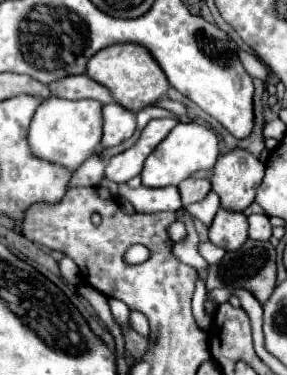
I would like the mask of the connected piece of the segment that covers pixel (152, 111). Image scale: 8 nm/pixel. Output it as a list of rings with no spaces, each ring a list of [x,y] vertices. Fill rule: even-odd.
[[[149,106],[137,113],[137,129],[135,132],[140,133],[150,120],[162,117],[170,117],[179,121],[177,115],[157,106]]]

